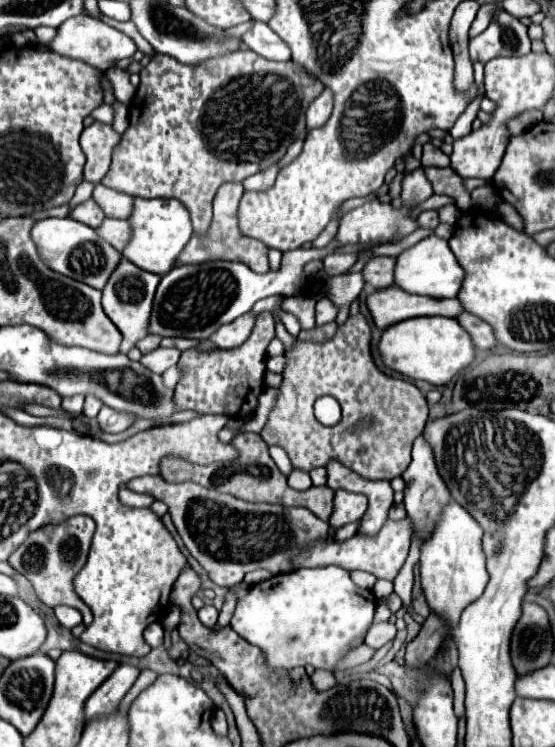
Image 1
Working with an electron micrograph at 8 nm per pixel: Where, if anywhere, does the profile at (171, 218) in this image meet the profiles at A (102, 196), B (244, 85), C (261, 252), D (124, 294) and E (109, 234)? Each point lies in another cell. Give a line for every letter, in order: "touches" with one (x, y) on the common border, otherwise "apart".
A: touches (131, 209)
B: touches (177, 200)
C: touches (182, 250)
D: touches (141, 268)
E: touches (129, 237)

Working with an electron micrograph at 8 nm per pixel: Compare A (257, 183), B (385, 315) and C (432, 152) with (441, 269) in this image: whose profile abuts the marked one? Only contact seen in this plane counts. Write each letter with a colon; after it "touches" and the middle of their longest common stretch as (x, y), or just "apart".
A: apart
B: touches (422, 294)
C: apart

